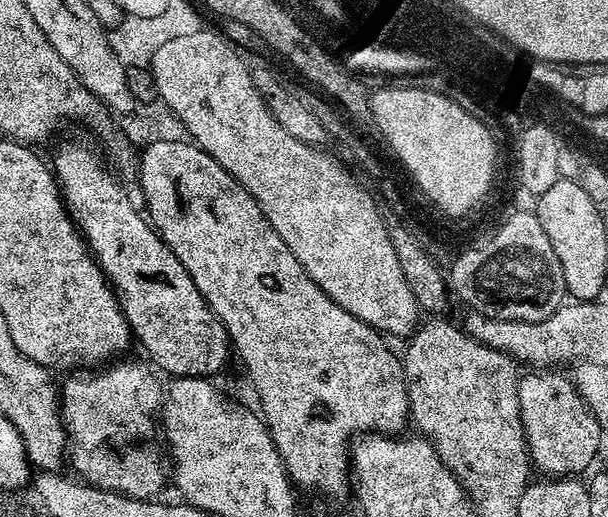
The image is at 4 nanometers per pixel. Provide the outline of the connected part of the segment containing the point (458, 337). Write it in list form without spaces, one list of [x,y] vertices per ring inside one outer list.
[[[436,316],[428,323],[421,325],[411,335],[407,343],[408,351],[403,351],[404,383],[408,386],[408,409],[411,421],[420,425],[419,433],[427,438],[436,448],[441,461],[452,452],[454,430],[462,428],[462,422],[470,422],[474,416],[474,408],[484,408],[486,416],[506,416],[520,418],[518,402],[518,369],[517,363],[502,351],[484,346],[464,333],[459,325],[454,326],[443,317]]]

